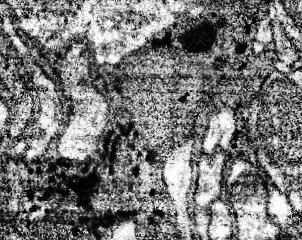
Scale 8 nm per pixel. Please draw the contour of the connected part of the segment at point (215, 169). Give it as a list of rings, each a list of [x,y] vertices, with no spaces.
[[[216,149],[214,155],[200,157],[198,189],[194,193],[194,201],[198,207],[208,207],[212,201],[220,197],[224,163],[226,163],[226,153],[222,149]]]

